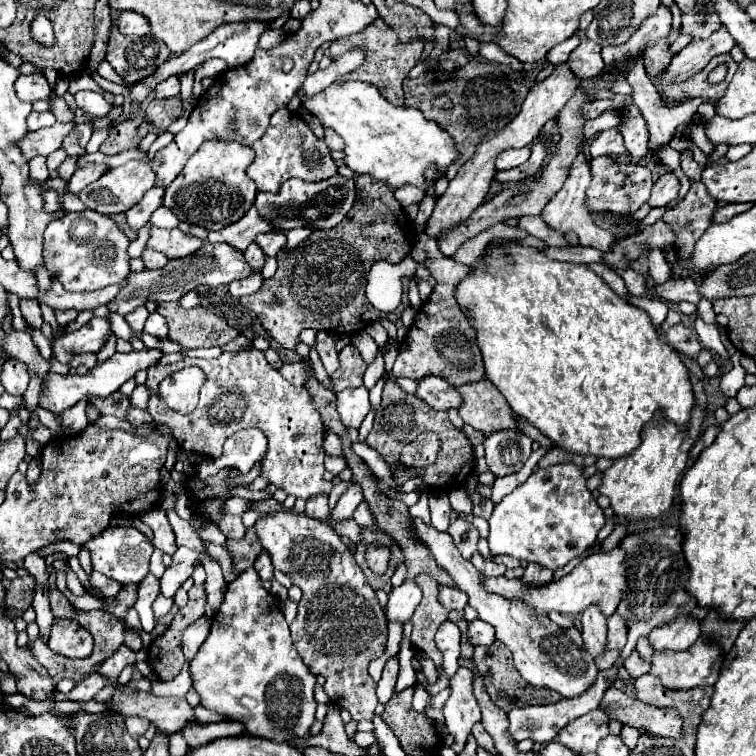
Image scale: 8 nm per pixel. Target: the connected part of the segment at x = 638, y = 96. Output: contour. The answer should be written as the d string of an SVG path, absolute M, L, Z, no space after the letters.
M628 57L628 59L622 63L620 71L622 71L622 75L626 77L626 81L628 81L630 87L632 87L632 103L640 109L640 113L642 113L642 117L644 117L644 121L646 121L646 127L648 127L648 133L650 133L648 147L650 147L650 151L658 157L658 151L660 151L662 147L666 147L666 145L674 139L676 127L682 125L682 123L692 121L694 113L696 113L698 107L704 103L704 99L692 99L692 101L688 101L688 103L680 103L680 107L678 107L678 105L664 105L662 99L660 99L660 95L656 95L656 89L654 89L654 85L652 85L652 81L648 79L640 57Z

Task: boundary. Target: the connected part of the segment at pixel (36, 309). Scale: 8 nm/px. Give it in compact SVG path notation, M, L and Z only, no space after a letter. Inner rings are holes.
M22 299L20 301L20 311L22 311L22 317L34 329L40 329L40 325L42 325L42 311L40 311L40 303L36 303L36 299Z

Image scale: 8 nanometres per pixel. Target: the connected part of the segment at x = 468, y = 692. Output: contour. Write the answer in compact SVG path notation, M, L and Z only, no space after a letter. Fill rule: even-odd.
M458 669L458 673L450 679L450 699L444 707L446 729L452 735L452 749L456 755L462 753L468 737L472 735L472 727L480 723L480 707L476 697L472 695L472 671Z

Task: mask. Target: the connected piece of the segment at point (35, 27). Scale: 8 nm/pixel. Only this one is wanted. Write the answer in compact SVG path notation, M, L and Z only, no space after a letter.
M38 15L32 21L32 37L42 43L42 45L52 45L54 43L54 33L52 33L52 25L48 19L44 19L42 15Z

